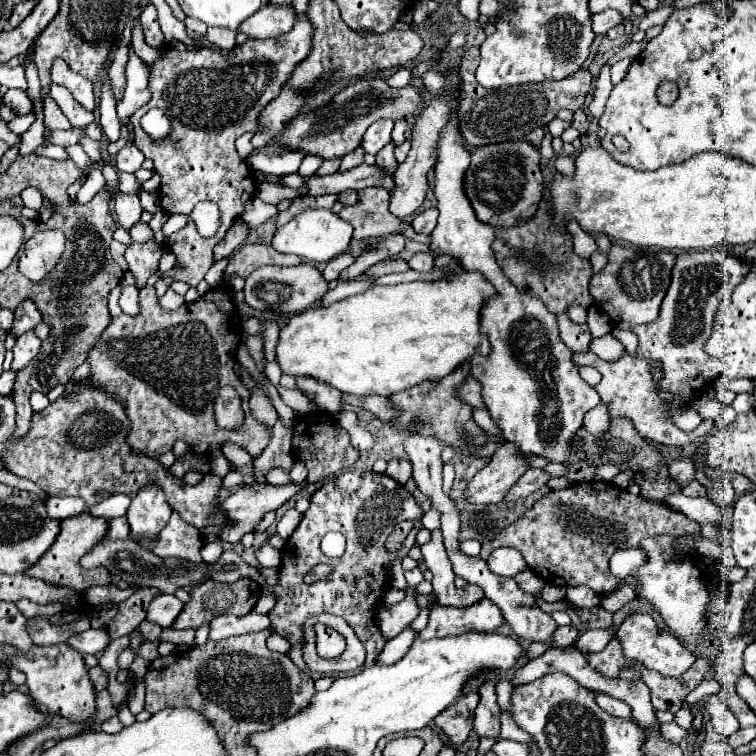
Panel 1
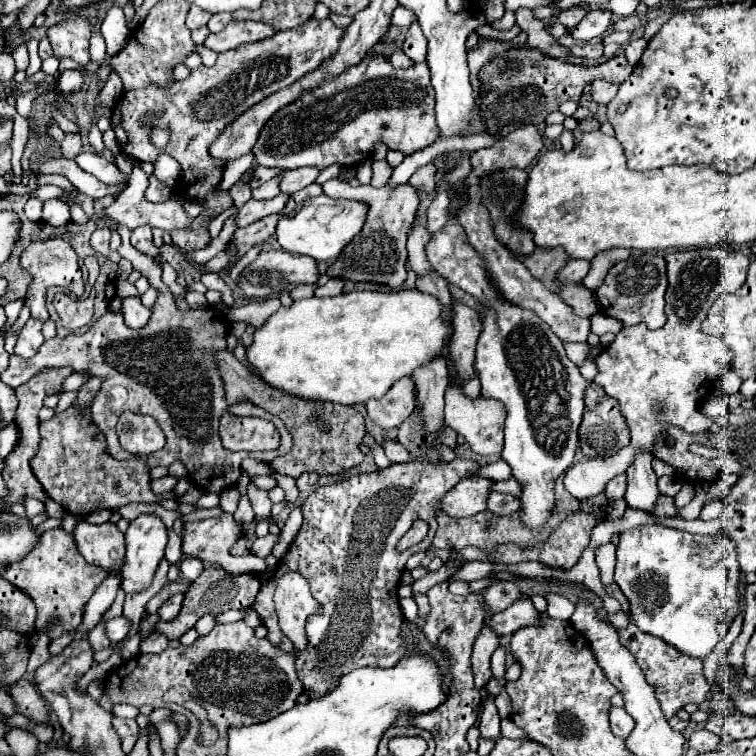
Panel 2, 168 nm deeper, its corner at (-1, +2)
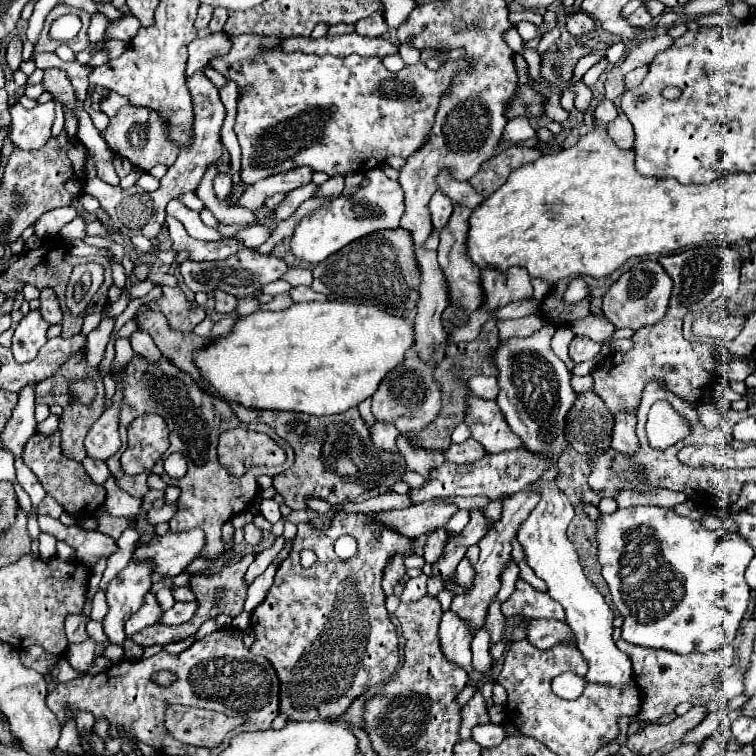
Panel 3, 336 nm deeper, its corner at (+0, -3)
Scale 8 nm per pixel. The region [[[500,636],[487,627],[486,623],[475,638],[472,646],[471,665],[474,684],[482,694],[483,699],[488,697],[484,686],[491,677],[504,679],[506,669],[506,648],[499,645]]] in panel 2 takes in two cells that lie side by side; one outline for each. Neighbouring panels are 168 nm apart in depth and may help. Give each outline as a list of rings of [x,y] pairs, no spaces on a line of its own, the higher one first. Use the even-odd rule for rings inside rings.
[[[486,623],[482,624],[482,628],[475,638],[472,646],[471,665],[474,676],[474,684],[482,694],[483,699],[488,697],[488,693],[484,690],[484,686],[493,677],[490,668],[491,655],[499,645],[500,636],[492,631],[491,627],[487,627]]]
[[[501,645],[498,646],[495,649],[495,652],[493,652],[493,654],[491,655],[490,668],[494,678],[504,679],[505,677],[505,669],[506,669],[505,651],[506,651],[505,646]]]

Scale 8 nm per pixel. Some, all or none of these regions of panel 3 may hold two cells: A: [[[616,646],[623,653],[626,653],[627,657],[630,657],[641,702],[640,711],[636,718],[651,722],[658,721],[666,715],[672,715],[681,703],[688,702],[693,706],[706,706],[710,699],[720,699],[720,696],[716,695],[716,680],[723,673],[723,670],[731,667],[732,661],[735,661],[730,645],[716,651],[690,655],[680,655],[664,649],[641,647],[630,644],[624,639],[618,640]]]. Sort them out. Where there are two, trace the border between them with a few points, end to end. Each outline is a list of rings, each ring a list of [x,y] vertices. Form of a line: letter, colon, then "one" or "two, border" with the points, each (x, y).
A: one

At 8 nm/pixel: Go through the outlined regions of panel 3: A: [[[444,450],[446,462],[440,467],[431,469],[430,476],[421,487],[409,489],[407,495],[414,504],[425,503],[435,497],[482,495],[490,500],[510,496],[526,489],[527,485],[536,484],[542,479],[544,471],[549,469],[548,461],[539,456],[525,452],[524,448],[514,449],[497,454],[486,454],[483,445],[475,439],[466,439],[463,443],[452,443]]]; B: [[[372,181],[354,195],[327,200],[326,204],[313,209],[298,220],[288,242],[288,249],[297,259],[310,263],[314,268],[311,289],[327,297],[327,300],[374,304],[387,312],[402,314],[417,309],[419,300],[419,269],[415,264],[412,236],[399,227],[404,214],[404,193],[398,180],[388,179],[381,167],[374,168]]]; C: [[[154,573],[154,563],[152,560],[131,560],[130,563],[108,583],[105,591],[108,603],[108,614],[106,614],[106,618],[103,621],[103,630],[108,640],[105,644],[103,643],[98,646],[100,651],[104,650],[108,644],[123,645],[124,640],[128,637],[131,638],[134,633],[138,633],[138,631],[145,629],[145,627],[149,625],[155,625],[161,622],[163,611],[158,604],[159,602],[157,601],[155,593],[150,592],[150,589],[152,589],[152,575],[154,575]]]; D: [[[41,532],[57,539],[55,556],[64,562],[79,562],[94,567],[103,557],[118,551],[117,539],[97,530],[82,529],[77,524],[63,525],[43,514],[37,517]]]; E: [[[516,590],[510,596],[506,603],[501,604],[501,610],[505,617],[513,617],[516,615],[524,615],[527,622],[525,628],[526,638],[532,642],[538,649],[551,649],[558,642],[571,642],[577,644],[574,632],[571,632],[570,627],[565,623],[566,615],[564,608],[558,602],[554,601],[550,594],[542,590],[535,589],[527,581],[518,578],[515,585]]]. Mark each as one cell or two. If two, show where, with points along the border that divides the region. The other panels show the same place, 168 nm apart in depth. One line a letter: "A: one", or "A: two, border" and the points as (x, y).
A: two, border (485, 454), (471, 462), (446, 462)
B: two, border (398, 226), (383, 228), (360, 236), (313, 266)
C: two, border (149, 592), (144, 596), (141, 607), (123, 624), (123, 633), (126, 638)
D: two, border (57, 540), (63, 540), (73, 550), (75, 561)
E: two, border (526, 621), (533, 617), (554, 618), (564, 621)

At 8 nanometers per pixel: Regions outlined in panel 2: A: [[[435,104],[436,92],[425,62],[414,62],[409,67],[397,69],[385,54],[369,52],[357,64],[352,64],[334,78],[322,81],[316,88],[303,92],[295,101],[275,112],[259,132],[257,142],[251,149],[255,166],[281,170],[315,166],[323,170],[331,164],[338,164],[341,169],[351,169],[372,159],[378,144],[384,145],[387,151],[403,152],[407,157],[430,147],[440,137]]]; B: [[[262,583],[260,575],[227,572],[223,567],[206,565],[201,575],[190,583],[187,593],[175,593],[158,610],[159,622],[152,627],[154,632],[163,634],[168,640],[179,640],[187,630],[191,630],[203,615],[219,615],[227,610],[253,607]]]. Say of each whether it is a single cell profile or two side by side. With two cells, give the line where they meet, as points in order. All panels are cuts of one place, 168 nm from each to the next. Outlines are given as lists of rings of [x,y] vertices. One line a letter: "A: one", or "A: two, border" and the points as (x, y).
A: one
B: two, border (184, 593), (178, 613), (169, 621), (160, 620)

